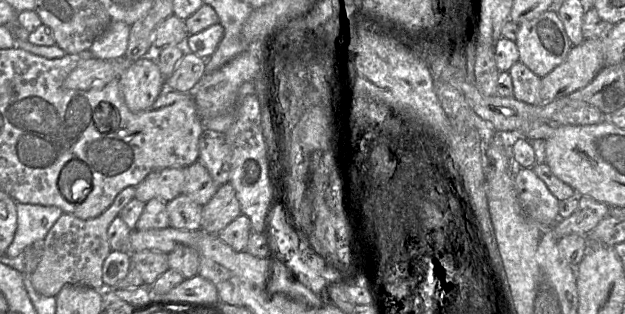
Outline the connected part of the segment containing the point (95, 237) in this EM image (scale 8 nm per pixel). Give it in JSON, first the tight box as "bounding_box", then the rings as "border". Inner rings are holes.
{"bounding_box":[29,187,135,297],"border":[[[125,187],[116,195],[110,206],[95,218],[80,219],[63,212],[46,234],[42,242],[41,259],[37,268],[29,275],[35,290],[44,296],[55,297],[66,284],[88,286],[98,291],[107,289],[102,280],[102,265],[111,251],[107,229],[134,197],[135,187]]]}

